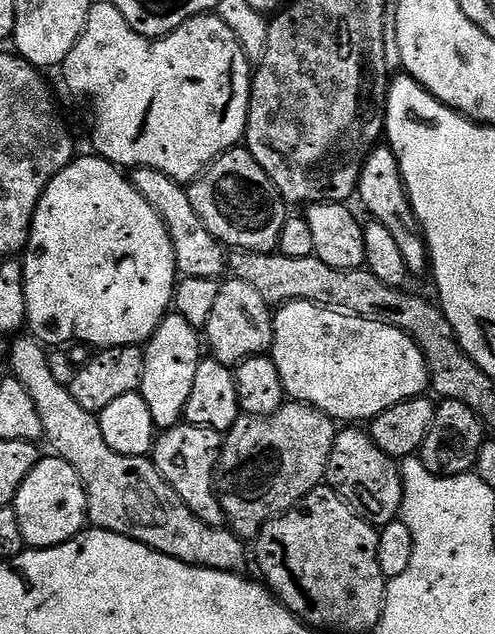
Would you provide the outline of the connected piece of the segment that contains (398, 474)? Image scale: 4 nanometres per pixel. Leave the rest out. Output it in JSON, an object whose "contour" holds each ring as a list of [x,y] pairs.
{"contour":[[[355,425],[348,427],[351,427],[348,431],[340,430],[333,441],[326,486],[333,488],[372,527],[378,529],[394,523],[403,509],[403,472],[400,464],[381,453],[366,430],[358,431]]]}

